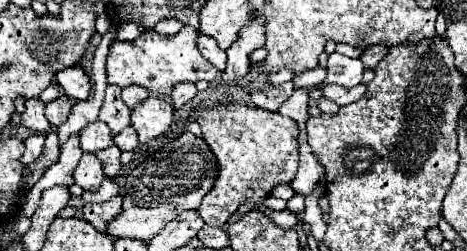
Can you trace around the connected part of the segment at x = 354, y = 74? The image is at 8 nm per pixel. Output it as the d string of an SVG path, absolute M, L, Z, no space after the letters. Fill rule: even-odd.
M330 54L328 58L328 84L340 84L340 86L358 86L362 82L364 64L360 60L342 56L342 54Z

